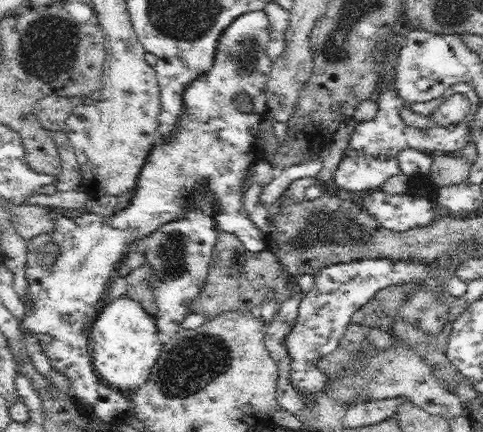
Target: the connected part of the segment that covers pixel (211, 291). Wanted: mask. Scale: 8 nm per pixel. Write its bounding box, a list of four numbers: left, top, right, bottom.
[191,230,301,320]

